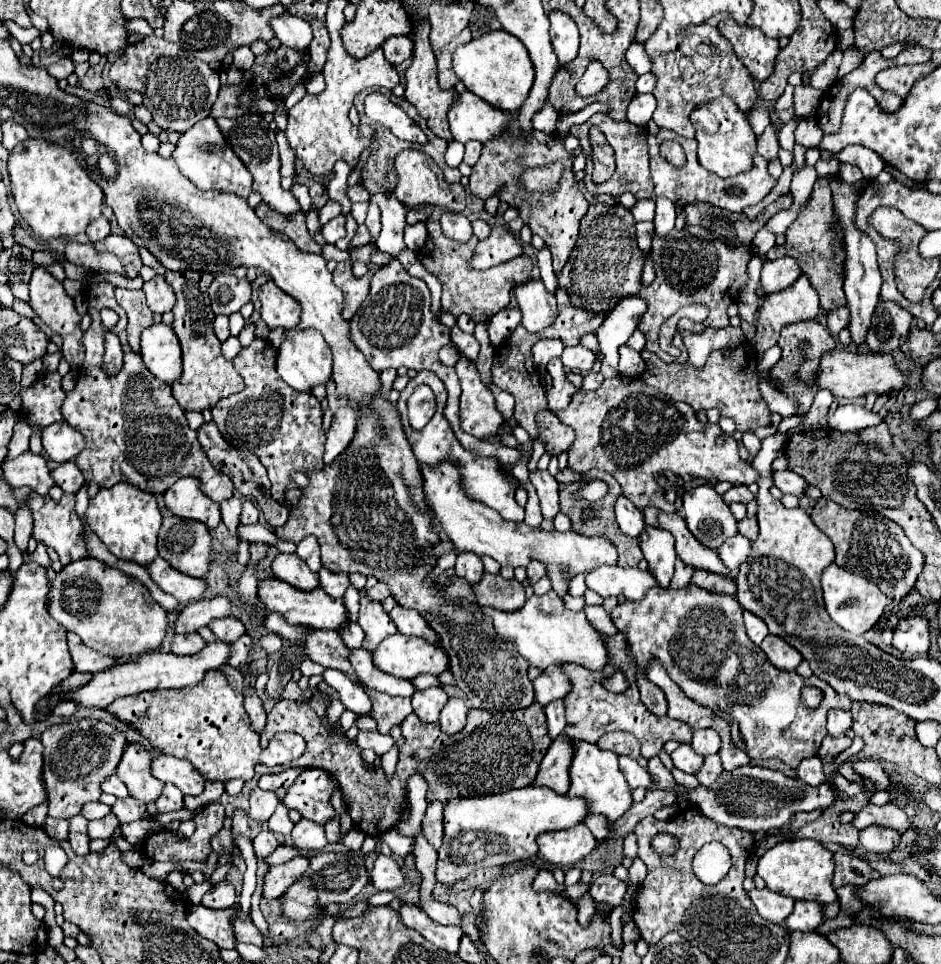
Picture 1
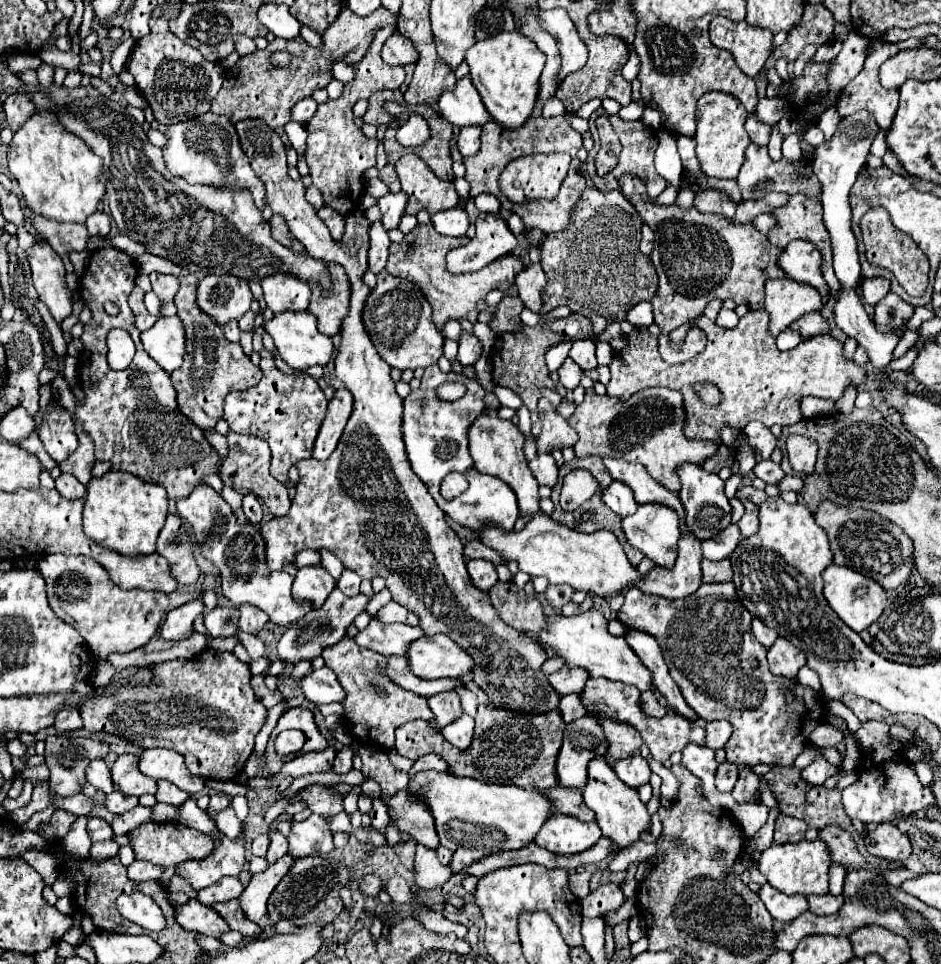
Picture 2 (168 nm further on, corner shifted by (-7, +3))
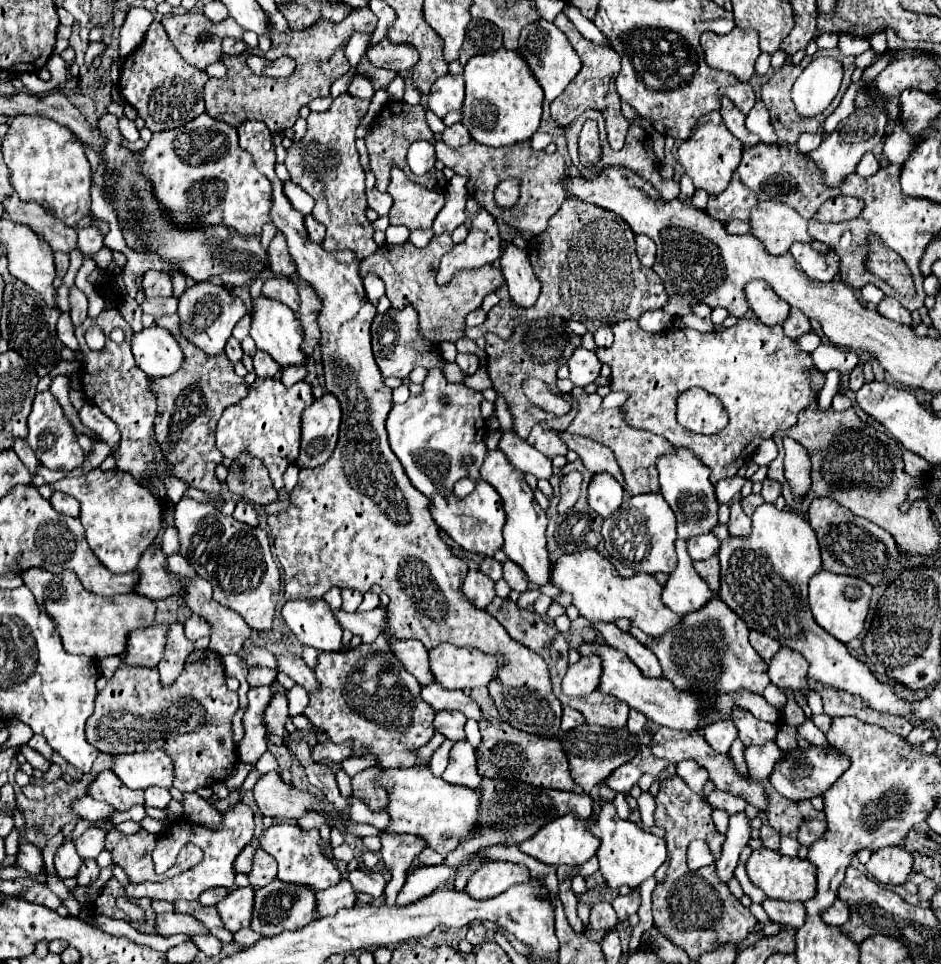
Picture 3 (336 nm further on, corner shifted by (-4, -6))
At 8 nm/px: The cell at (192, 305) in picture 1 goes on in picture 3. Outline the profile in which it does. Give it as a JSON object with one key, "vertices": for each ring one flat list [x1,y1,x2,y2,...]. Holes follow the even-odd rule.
{"vertices":[[179,314,161,316,155,320,157,326,167,328,179,342,183,350,183,366,167,376,155,378,151,382,151,390,157,396,157,418,155,418,155,438,165,454,165,458,173,464,173,474,187,482,191,488,205,490,209,494,219,496,221,484,215,478,215,466,223,460,223,454,215,444,215,426,223,414,223,410,231,404,237,404,249,392,249,384,235,374,233,362,225,358,225,352,209,358,199,346,187,342,181,334]]}

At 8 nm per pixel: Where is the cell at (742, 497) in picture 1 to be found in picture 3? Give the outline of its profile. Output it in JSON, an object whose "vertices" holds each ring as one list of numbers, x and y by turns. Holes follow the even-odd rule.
{"vertices":[[749,494,747,498,741,498,741,506,743,506,743,510,745,510,747,516,751,516,763,502,765,500,763,500,761,494]]}

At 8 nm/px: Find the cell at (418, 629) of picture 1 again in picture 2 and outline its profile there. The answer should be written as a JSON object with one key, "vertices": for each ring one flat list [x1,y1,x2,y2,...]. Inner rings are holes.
{"vertices":[[390,601,388,605,384,605,384,607,374,615,374,619,382,621,382,623,400,621,400,623,408,623,408,625,418,625,416,617,412,617,412,613,408,613,408,609,404,609,404,607,398,605,396,601]]}

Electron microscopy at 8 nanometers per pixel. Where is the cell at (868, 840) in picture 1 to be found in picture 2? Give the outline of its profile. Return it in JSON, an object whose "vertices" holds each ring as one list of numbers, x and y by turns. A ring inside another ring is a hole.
{"vertices":[[878,825,866,837,868,853,886,861,904,861,912,853,912,845,906,833,896,825]]}

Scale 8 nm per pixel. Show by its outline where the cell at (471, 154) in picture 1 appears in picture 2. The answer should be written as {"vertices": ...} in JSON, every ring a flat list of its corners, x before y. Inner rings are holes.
{"vertices":[[478,125,462,127,460,133,458,133,458,149,460,149,460,153,466,157,466,155,476,153,478,147,480,147,480,127]]}

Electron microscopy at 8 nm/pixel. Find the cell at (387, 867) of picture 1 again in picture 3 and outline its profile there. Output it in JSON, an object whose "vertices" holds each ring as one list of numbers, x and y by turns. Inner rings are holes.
{"vertices":[[339,882,337,886,331,886,329,890,317,892,317,916,333,916,337,910,349,908,357,904,357,892,349,882]]}

